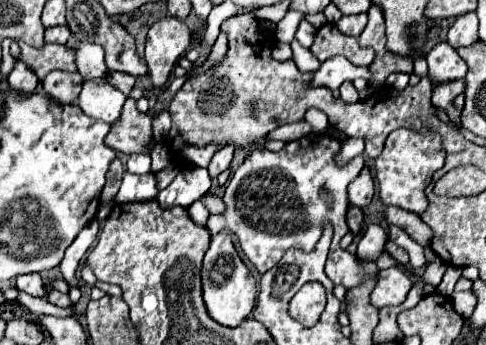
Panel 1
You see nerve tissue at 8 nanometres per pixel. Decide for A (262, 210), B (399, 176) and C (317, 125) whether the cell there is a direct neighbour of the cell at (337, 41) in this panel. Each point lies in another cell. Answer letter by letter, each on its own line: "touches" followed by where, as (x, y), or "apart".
A: apart
B: apart
C: apart

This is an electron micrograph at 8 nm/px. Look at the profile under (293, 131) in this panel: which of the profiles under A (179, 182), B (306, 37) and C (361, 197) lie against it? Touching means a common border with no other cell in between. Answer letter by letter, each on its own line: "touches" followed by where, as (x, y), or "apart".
A: apart
B: apart
C: apart

